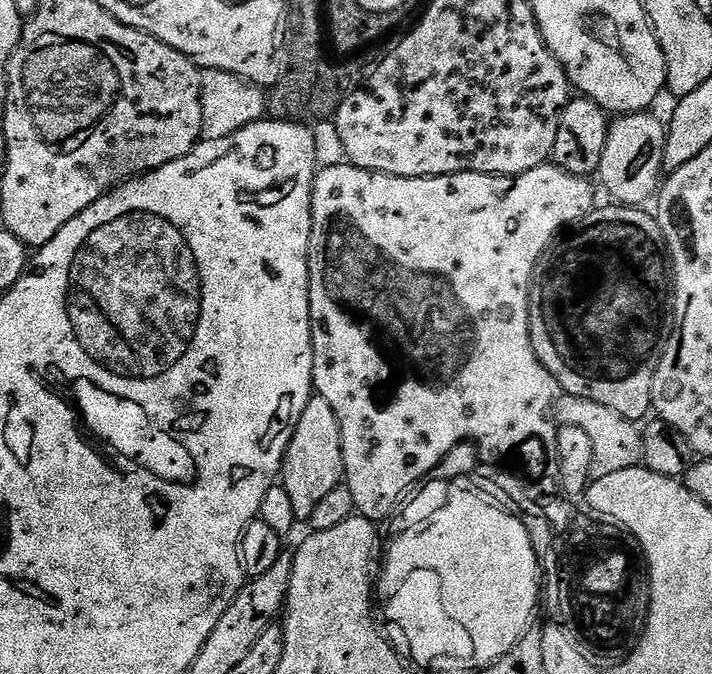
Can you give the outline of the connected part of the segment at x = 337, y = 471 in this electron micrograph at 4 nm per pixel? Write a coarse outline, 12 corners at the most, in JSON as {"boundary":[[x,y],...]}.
{"boundary":[[313,395],[284,455],[297,521],[344,483],[342,430]]}

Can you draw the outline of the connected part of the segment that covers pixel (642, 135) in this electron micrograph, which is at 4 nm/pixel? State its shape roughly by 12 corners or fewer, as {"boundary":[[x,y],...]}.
{"boundary":[[665,121],[609,123],[598,180],[620,206],[644,206],[664,172]]}

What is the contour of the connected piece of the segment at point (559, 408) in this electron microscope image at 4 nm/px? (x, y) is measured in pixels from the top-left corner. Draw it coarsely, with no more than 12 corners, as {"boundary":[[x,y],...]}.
{"boundary":[[564,394],[554,415],[594,444],[592,480],[643,461],[637,421]]}

